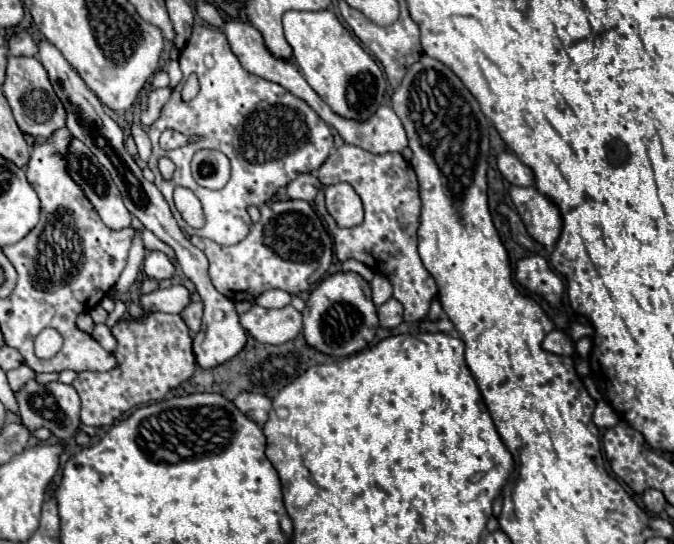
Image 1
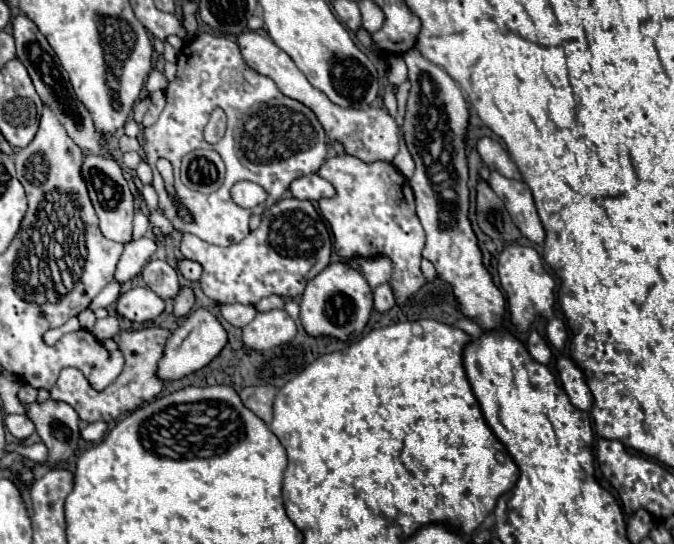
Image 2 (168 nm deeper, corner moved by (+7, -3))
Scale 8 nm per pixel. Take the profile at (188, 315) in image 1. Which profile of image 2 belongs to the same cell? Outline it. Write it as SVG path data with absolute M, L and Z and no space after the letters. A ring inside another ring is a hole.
M183 286L181 292L179 292L179 296L175 298L175 310L173 310L173 314L175 316L185 316L193 308L193 304L195 304L193 288L191 286Z

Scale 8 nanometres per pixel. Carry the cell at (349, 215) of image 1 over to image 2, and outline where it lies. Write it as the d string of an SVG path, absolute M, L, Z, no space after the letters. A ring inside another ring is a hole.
M309 174L309 176L301 176L301 178L293 180L289 190L295 198L311 200L311 202L319 200L319 198L331 198L335 194L333 186L317 174Z

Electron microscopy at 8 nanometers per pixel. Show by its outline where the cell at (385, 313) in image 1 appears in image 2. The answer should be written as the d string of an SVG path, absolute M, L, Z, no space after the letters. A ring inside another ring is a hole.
M387 282L381 284L381 286L377 286L373 290L373 294L375 294L375 310L387 312L389 308L395 306L395 296L393 296L393 290L391 290L391 286Z

